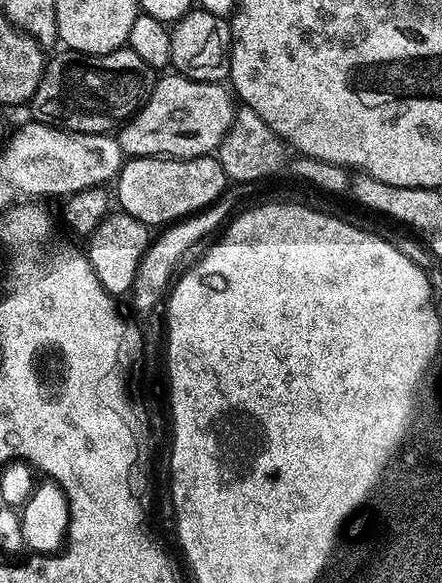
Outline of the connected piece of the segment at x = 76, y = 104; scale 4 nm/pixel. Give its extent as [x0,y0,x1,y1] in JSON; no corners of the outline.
[29,48,157,134]

